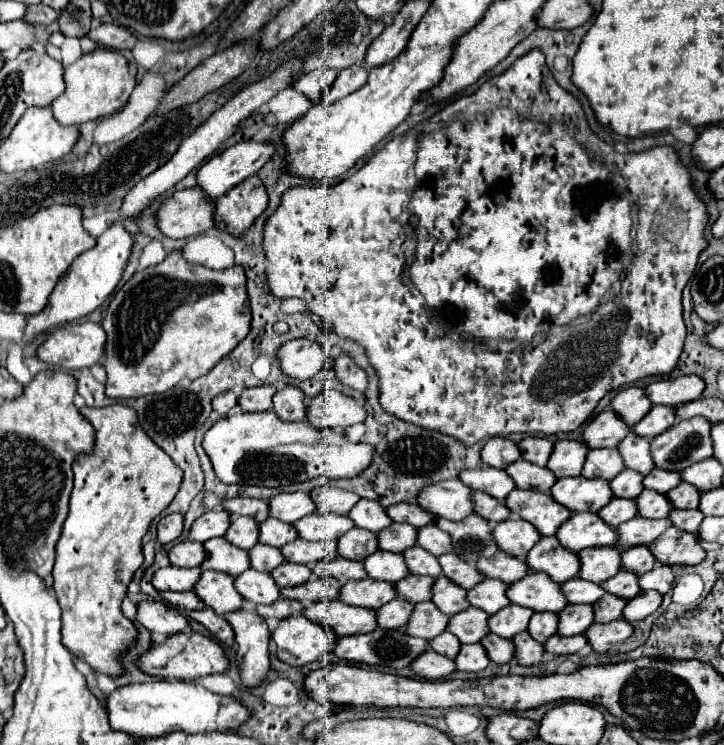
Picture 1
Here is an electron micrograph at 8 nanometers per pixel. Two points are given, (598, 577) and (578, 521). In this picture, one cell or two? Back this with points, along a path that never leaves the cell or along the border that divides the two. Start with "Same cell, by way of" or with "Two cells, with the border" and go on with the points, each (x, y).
Two cells, with the border (577, 553), (579, 553), (580, 551), (584, 551), (585, 548), (609, 546), (614, 547)

